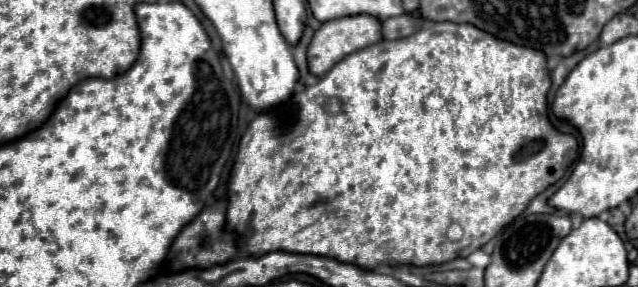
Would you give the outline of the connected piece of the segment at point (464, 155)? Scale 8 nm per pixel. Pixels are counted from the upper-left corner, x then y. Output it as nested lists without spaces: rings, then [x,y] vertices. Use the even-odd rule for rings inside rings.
[[[443,21],[443,23],[427,23],[423,29],[419,29],[417,33],[405,37],[405,39],[397,39],[397,41],[379,41],[375,45],[369,45],[365,49],[359,49],[357,53],[351,53],[349,57],[341,59],[329,73],[325,73],[323,79],[319,79],[317,83],[309,85],[305,91],[297,93],[293,97],[293,117],[289,123],[283,125],[281,117],[277,113],[259,113],[247,127],[247,131],[243,133],[241,137],[241,143],[239,143],[239,151],[237,151],[237,159],[235,159],[235,165],[233,165],[233,173],[231,173],[231,181],[229,181],[229,189],[227,189],[227,197],[229,197],[229,207],[227,207],[227,229],[231,231],[237,231],[239,233],[239,249],[241,251],[251,251],[251,255],[263,255],[263,253],[269,253],[269,251],[291,251],[291,253],[311,253],[311,255],[323,255],[323,257],[333,257],[337,261],[343,261],[343,263],[353,263],[353,265],[359,265],[363,269],[373,269],[377,265],[437,265],[437,263],[447,263],[451,259],[457,259],[457,257],[467,257],[471,251],[477,251],[481,249],[487,241],[491,241],[507,223],[511,223],[515,217],[519,217],[525,207],[529,205],[529,201],[543,193],[549,185],[557,183],[563,173],[571,167],[571,163],[575,161],[577,153],[579,153],[579,143],[573,135],[569,133],[561,133],[557,131],[549,117],[547,117],[547,91],[551,87],[551,77],[549,77],[549,71],[547,71],[547,57],[545,53],[537,51],[537,49],[531,49],[531,47],[523,47],[523,45],[513,45],[509,41],[501,41],[497,37],[493,37],[491,33],[485,33],[481,29],[477,29],[475,25],[465,25],[465,23],[451,23],[451,21]],[[337,109],[343,109],[341,117],[333,117],[331,113],[337,111]]]

